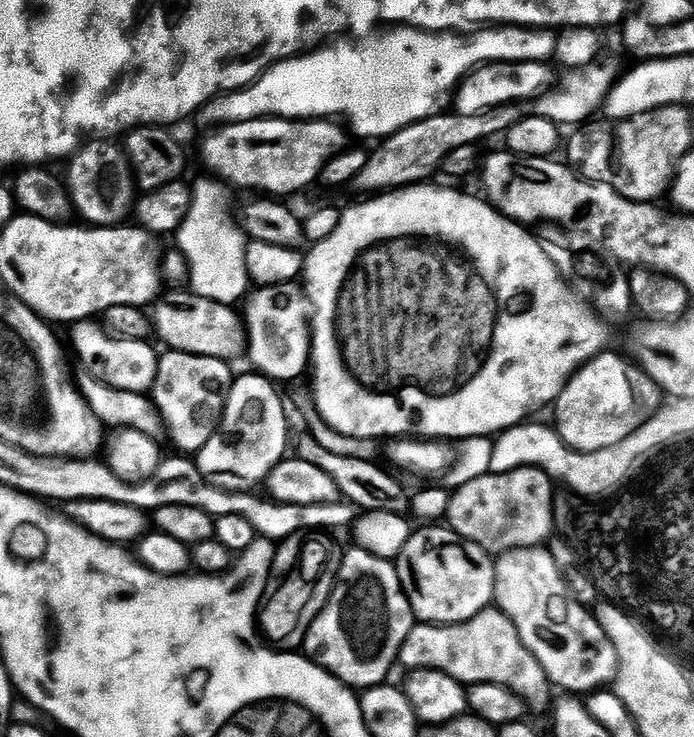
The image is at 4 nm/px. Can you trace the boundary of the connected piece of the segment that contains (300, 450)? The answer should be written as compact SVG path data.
M286 390L280 392L282 410L286 417L288 428L289 449L295 459L317 466L320 470L326 471L330 478L334 479L341 495L355 507L369 512L388 512L403 515L411 507L411 497L406 494L401 484L388 473L378 468L373 461L368 462L352 457L336 456L330 450L325 450L321 444L308 431L307 422L303 413L293 403Z

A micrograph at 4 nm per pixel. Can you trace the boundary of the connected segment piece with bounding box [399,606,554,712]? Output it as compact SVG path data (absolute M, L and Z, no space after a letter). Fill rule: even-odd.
M492 606L461 624L417 623L402 646L399 663L405 664L408 670L432 668L435 672L445 672L465 686L497 684L520 697L536 712L548 703L549 707L554 700L554 688L544 667L530 654L512 619Z

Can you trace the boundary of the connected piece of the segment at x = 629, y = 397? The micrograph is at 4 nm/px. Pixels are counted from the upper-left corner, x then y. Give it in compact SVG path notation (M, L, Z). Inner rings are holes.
M612 350L601 352L581 367L557 398L554 427L574 451L593 452L606 450L606 446L618 446L622 438L630 438L634 430L641 428L660 410L662 389L643 368L629 360L615 356Z

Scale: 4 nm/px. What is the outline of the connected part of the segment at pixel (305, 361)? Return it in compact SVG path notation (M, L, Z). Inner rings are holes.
M296 282L269 288L260 286L247 297L247 304L248 309L243 309L242 316L248 329L246 356L252 359L256 367L253 369L273 382L289 382L303 377L309 371L312 355L310 301L305 289Z

